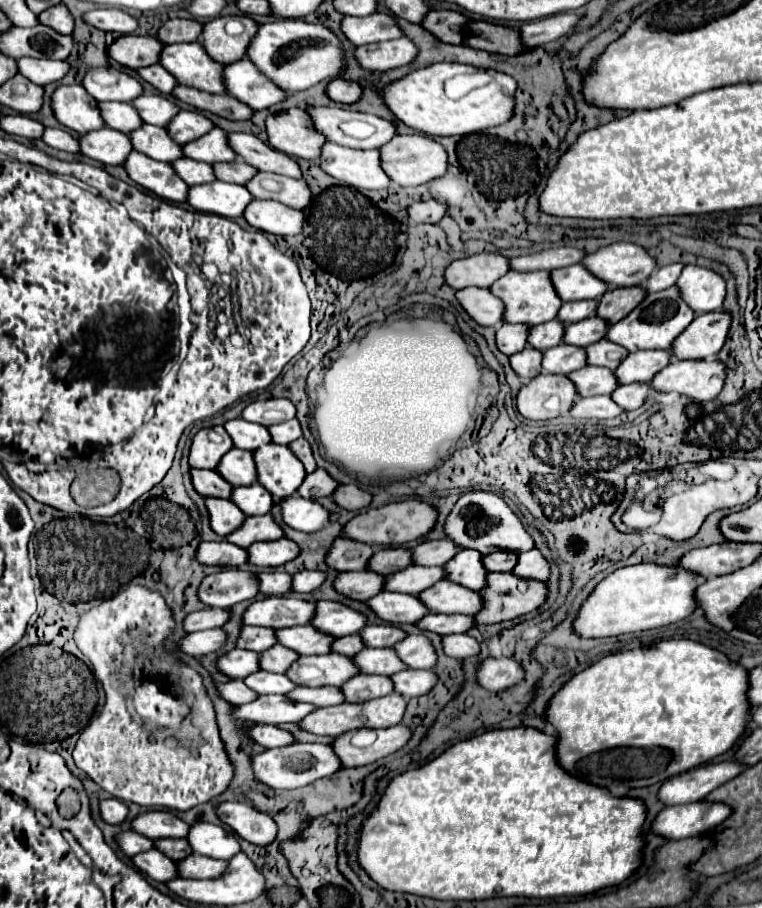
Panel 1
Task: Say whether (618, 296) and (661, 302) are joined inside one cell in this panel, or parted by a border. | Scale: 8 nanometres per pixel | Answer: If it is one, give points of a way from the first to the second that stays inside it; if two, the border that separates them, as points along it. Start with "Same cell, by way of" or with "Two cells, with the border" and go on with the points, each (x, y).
Two cells, with the border (610, 324), (618, 323), (621, 319), (624, 319), (648, 297), (648, 294)

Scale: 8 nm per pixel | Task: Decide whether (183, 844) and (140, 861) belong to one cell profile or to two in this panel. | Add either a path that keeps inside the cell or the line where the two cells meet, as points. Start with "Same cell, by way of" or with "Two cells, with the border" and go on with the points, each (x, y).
Two cells, with the border (154, 848), (157, 848), (159, 851), (161, 851), (163, 855), (166, 855), (167, 857), (169, 857), (169, 859), (172, 859), (175, 863), (177, 863)

